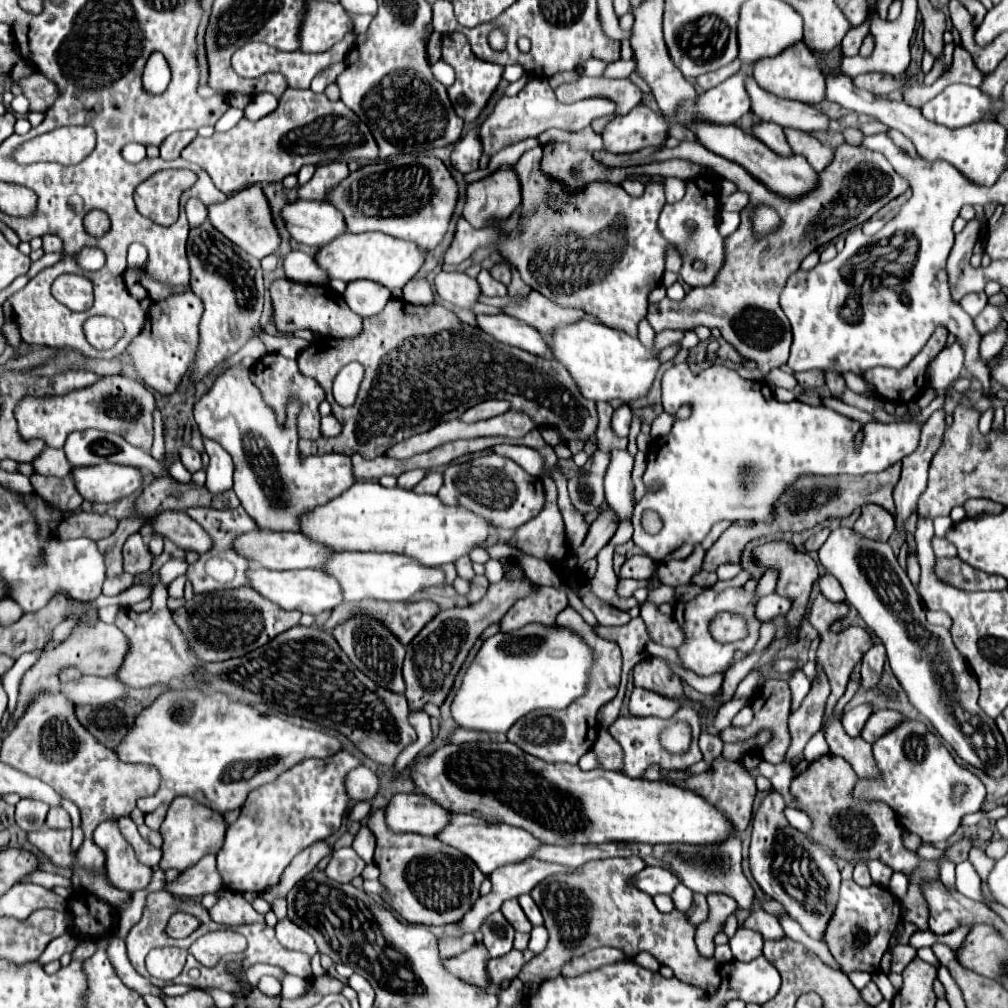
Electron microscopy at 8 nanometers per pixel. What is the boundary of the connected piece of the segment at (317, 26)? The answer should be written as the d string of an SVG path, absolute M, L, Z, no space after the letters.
M311 1L301 27L301 51L323 53L341 41L349 27L353 27L353 17L341 3Z

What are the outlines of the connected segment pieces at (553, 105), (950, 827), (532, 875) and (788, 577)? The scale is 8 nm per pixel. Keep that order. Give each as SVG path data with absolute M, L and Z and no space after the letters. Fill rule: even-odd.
M533 77L515 97L499 99L495 109L483 121L483 125L479 129L483 151L493 155L505 145L511 145L511 143L527 139L527 137L537 137L539 133L543 133L545 129L551 129L551 127L559 127L565 131L579 131L579 129L591 125L591 121L597 117L613 115L615 107L617 105L605 97L591 97L591 99L583 99L583 101L577 101L571 105L559 103L551 85L547 83L547 79L535 79Z
M903 719L899 725L895 725L889 733L879 737L873 743L873 757L879 767L879 777L877 779L857 779L857 785L853 789L853 797L859 801L883 801L887 803L895 813L901 825L919 835L923 843L941 843L947 841L959 827L959 821L967 813L977 813L981 811L981 805L985 801L985 787L983 783L967 769L959 767L953 759L953 755L947 751L945 745L939 743L937 735L933 735L925 723L917 719ZM955 785L965 785L965 793L961 795L959 801L953 801L953 787Z
M527 859L523 863L515 863L515 865L505 865L505 867L499 867L497 871L491 873L491 883L493 883L493 889L487 897L481 897L473 909L459 921L459 933L465 935L465 933L479 933L481 931L481 923L485 919L485 915L491 915L493 911L499 911L501 903L507 901L507 899L513 899L513 897L519 897L523 893L531 893L531 889L541 883L545 877L549 875L557 875L557 873L569 873L569 871L575 871L573 867L563 867L563 865L553 865L553 863L547 863L547 861L541 861L541 859Z
M767 543L767 545L761 545L755 549L755 559L759 563L763 563L765 567L773 567L773 569L779 569L779 583L777 583L777 593L779 595L785 595L785 597L791 597L793 599L793 609L785 615L789 625L791 625L791 635L795 637L797 635L797 627L799 627L799 621L803 617L803 605L807 605L807 599L809 599L809 593L811 593L811 585L817 581L819 577L819 565L815 559L811 559L809 553L803 553L803 551L797 551L793 545L789 543Z

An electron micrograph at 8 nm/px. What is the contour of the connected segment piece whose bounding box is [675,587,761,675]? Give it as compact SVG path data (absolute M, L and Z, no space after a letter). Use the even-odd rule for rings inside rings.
M707 587L695 599L691 599L687 603L677 603L675 619L681 623L681 627L687 635L685 645L681 645L677 649L681 661L699 675L713 675L713 673L725 673L729 669L729 665L733 663L735 651L743 651L743 653L753 651L753 647L759 641L759 627L761 627L761 621L755 617L755 599L757 599L757 591L745 591L745 587L727 587L723 591ZM721 611L737 611L737 613L745 615L745 619L749 621L749 637L743 641L737 641L737 643L729 643L729 645L717 643L709 633L709 619L713 619Z

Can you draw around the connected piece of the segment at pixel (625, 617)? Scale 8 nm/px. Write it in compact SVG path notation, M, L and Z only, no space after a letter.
M589 593L589 595L583 599L583 603L585 603L585 607L589 607L589 609L595 613L595 617L597 617L597 621L599 621L601 625L611 625L611 627L615 627L615 625L625 625L625 623L629 623L629 619L631 619L631 615L625 613L625 611L619 611L619 609L601 605L601 603L593 597L593 593Z

